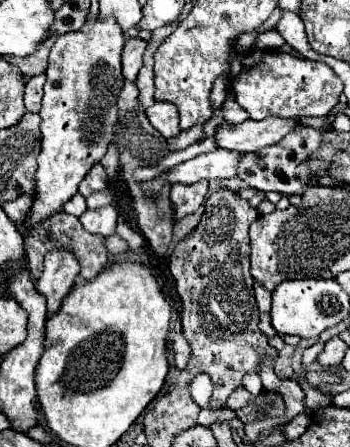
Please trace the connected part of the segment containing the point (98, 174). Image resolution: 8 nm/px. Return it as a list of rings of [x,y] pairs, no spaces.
[[[96,163],[96,165],[90,169],[90,173],[84,177],[84,181],[80,183],[78,193],[84,195],[84,197],[88,197],[88,195],[92,195],[92,193],[106,191],[106,187],[108,187],[106,169],[104,169],[100,163]]]

